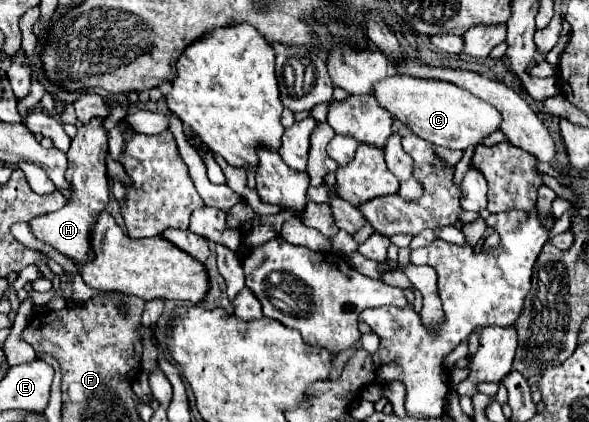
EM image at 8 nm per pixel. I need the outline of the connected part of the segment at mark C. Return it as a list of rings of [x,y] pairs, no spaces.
[[[393,74],[373,84],[373,96],[381,108],[387,108],[415,136],[449,150],[467,150],[471,144],[481,144],[481,138],[495,132],[501,122],[501,114],[491,104],[485,104],[471,92],[441,80]]]

